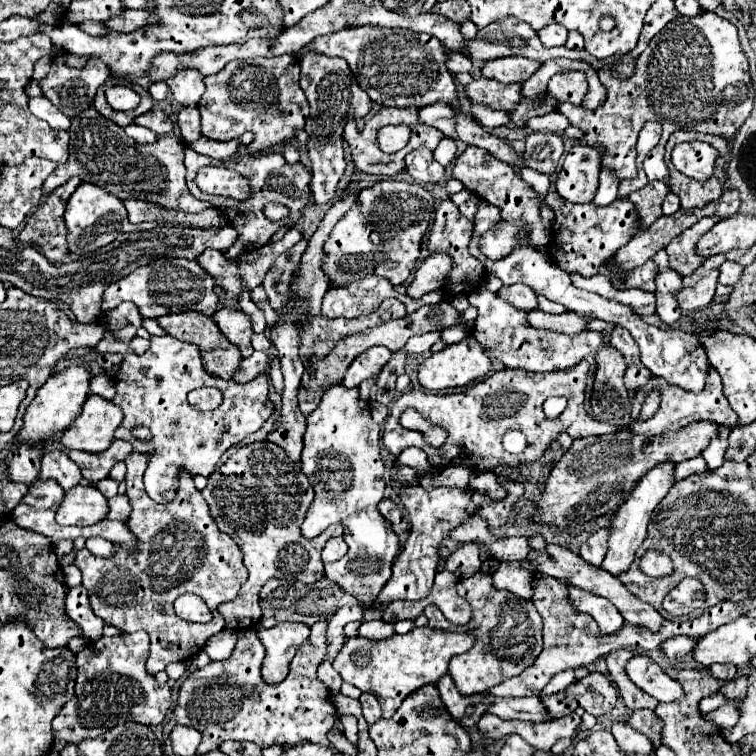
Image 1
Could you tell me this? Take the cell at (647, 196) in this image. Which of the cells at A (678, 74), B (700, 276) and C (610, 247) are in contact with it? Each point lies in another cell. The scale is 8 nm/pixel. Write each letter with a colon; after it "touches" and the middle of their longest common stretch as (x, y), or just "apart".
A: touches (658, 179)
B: apart
C: touches (638, 211)

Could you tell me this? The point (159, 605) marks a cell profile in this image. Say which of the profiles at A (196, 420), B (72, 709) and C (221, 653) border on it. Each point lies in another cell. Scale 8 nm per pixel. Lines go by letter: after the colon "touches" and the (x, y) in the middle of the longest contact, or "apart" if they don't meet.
A: touches (145, 472)
B: touches (149, 647)
C: touches (211, 636)

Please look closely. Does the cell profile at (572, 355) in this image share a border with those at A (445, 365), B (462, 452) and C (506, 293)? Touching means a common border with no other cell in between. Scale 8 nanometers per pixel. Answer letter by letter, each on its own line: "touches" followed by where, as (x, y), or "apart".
A: touches (479, 342)
B: touches (544, 371)
C: touches (510, 304)

